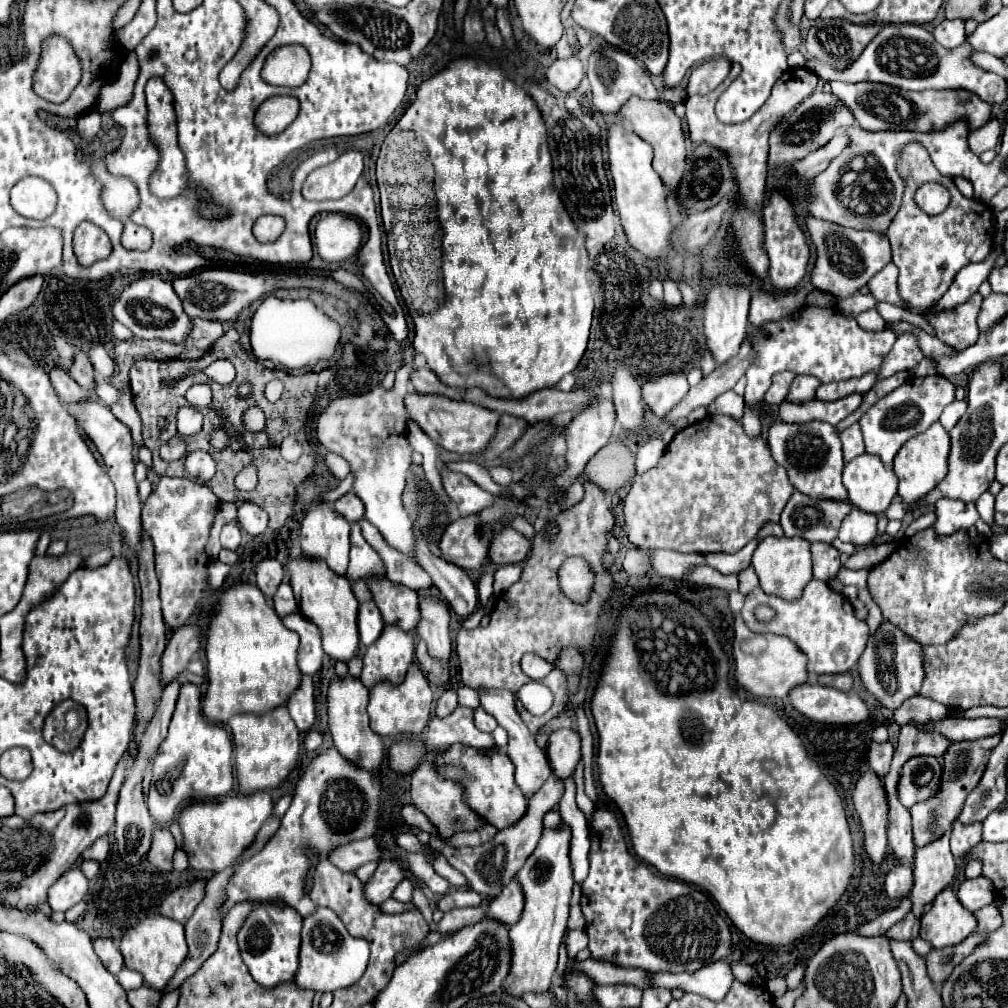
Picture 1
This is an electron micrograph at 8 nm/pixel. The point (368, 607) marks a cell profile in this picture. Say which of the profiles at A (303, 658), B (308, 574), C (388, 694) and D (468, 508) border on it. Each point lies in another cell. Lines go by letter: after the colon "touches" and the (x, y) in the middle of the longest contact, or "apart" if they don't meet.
A: apart
B: touches (357, 624)
C: apart
D: apart

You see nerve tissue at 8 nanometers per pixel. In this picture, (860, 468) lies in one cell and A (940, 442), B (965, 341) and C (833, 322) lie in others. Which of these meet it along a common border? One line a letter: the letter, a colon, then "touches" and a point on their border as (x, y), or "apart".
A: touches (897, 481)
B: apart
C: apart

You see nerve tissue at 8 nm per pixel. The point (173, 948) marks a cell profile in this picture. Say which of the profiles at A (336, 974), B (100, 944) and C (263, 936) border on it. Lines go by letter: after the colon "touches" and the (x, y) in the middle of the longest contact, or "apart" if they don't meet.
A: apart
B: touches (120, 954)
C: apart

